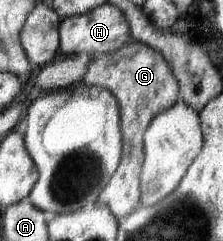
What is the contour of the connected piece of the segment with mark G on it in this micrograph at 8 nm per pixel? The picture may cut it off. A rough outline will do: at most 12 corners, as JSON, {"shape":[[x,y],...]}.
{"shape":[[138,41],[90,59],[83,83],[118,100],[122,161],[96,202],[141,199],[144,132],[176,103],[165,57]]}

